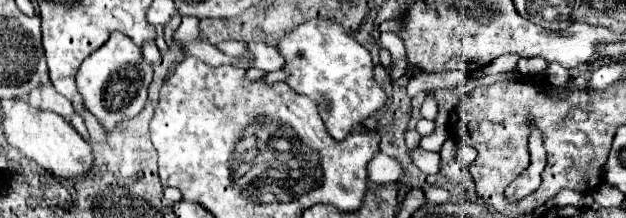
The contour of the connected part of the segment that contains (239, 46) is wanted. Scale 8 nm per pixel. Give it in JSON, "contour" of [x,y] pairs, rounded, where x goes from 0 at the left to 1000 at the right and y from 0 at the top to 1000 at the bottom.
{"contour":[[[361,188],[358,202],[348,202],[348,220],[367,261],[380,266],[396,248],[393,229],[393,197],[387,188]]]}

